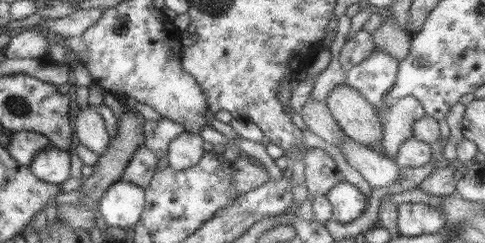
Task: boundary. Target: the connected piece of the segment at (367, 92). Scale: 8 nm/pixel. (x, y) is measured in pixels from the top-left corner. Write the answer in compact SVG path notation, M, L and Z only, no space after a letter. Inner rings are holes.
M376 47L369 57L346 71L345 80L351 89L355 89L367 103L378 109L395 83L397 70L397 59Z

